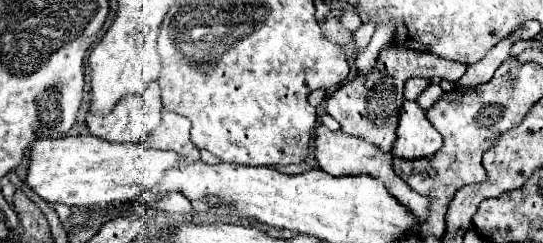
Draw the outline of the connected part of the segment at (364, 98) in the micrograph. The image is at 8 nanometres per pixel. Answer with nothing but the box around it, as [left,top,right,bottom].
[326,46,466,152]

